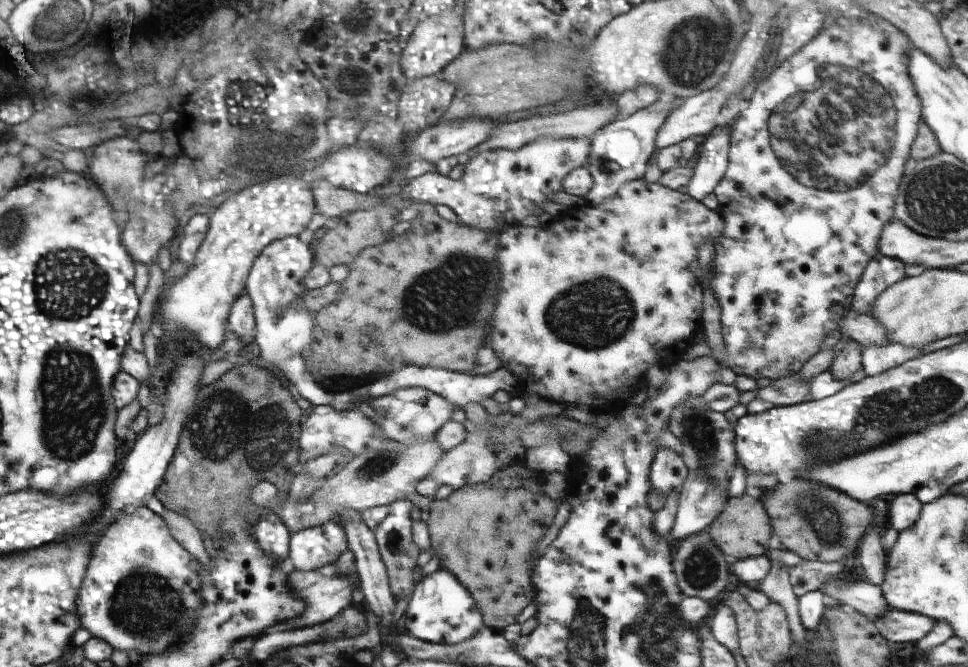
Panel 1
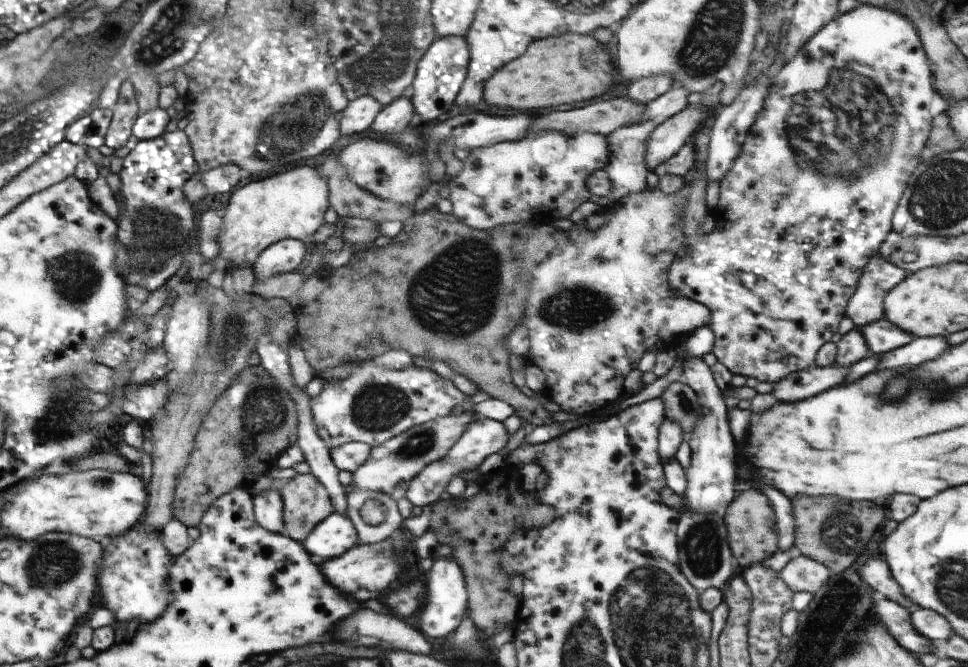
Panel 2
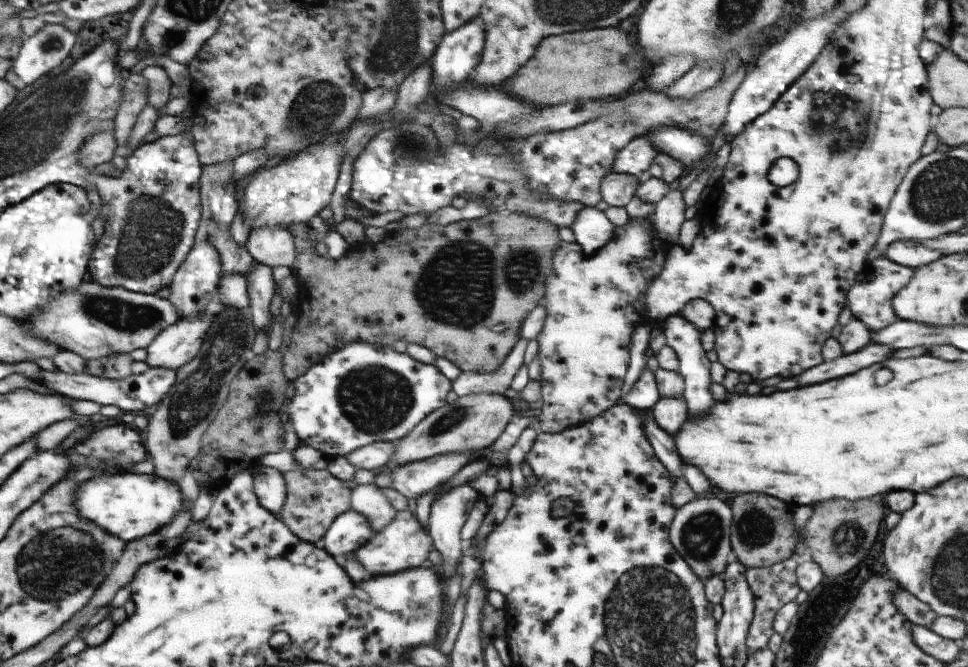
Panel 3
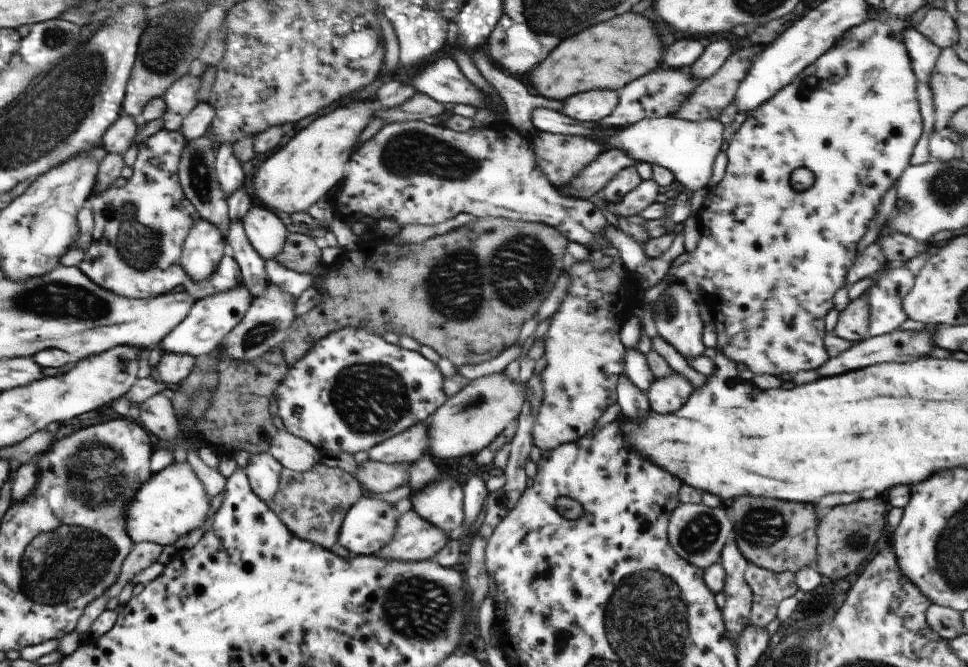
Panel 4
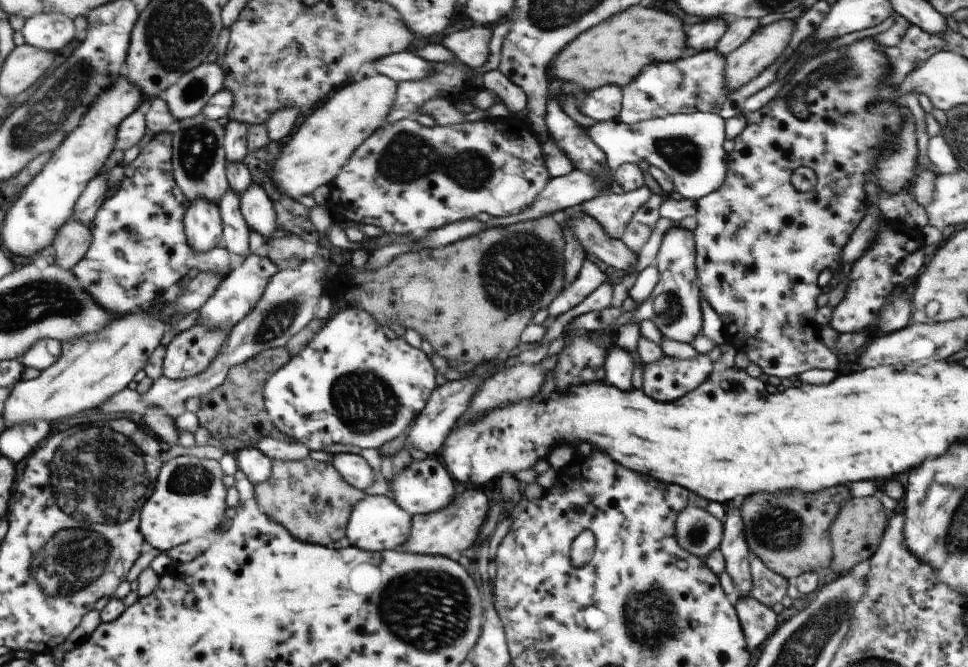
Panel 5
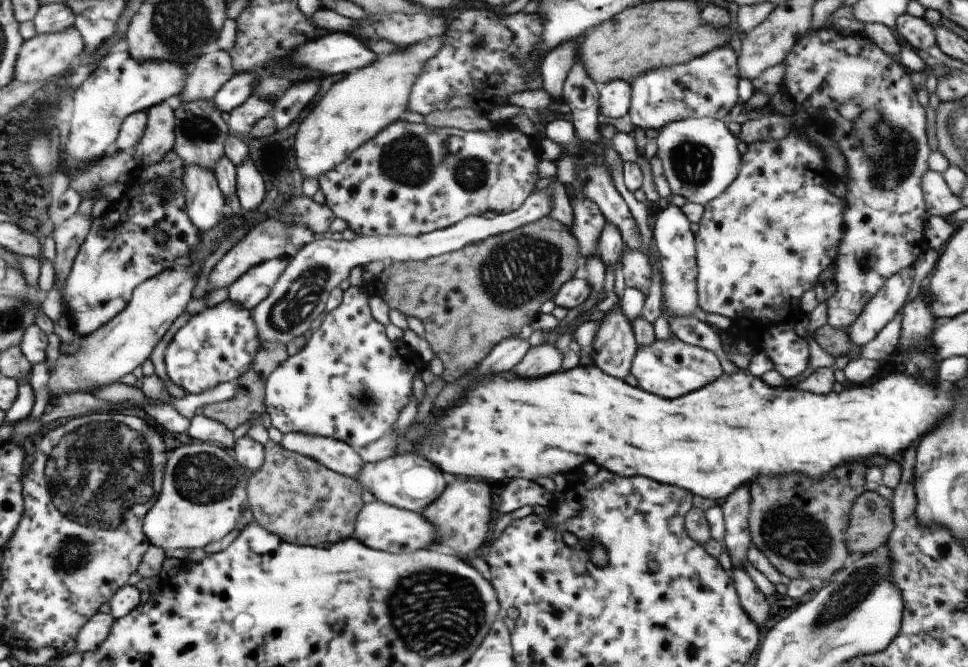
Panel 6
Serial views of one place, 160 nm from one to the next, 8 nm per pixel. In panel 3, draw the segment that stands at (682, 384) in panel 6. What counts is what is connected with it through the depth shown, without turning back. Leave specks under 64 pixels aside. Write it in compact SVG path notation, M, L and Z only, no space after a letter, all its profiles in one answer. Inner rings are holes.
M681 395L661 397L650 408L653 420L657 426L664 430L674 440L674 434L678 433L681 424L684 423L688 412L686 402Z

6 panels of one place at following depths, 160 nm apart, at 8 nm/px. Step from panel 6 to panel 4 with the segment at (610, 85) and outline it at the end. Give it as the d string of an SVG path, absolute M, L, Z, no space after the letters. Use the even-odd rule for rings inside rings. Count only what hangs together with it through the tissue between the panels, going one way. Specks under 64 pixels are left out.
M591 89L574 94L563 100L560 110L566 117L579 122L593 121L596 123L609 116L617 106L618 91L611 89Z

